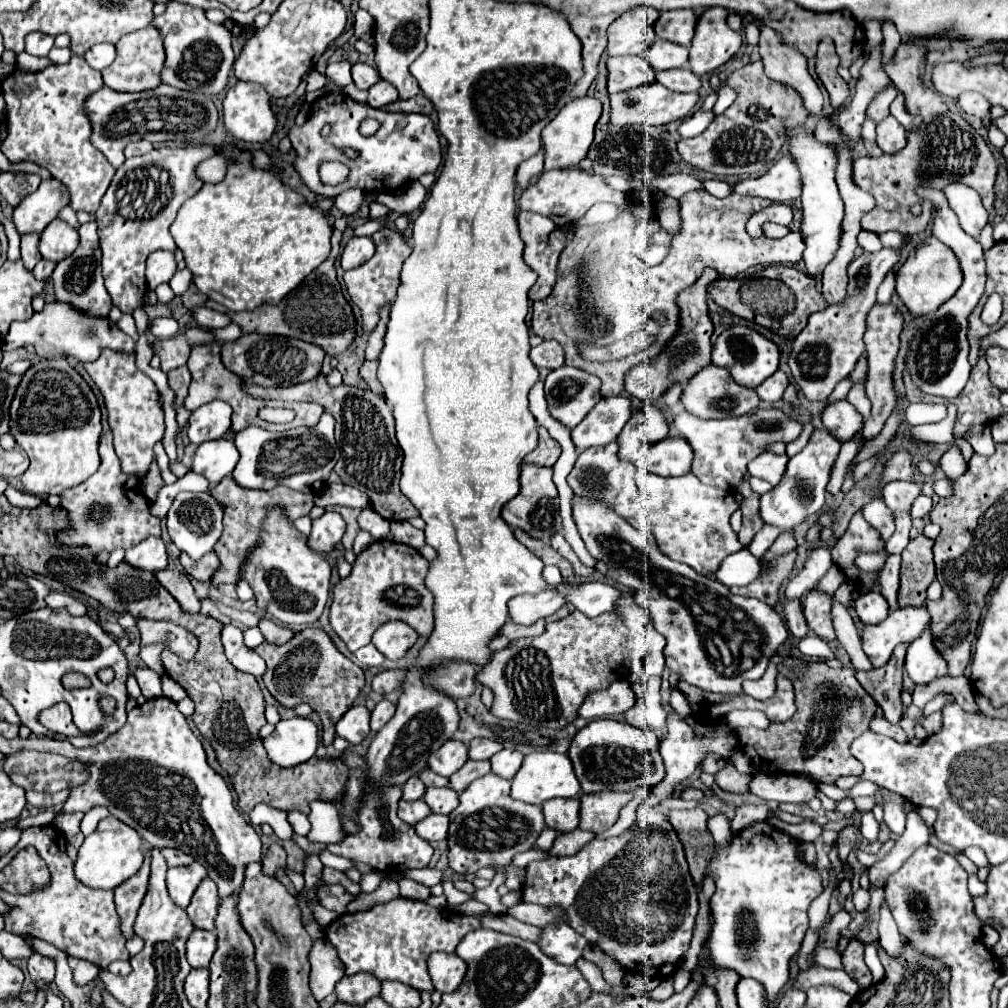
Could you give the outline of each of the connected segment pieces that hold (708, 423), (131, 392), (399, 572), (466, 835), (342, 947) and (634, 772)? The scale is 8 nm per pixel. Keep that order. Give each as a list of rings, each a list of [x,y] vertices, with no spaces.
[[[755,410],[751,414],[739,418],[723,418],[723,420],[703,420],[689,412],[679,412],[673,416],[673,426],[679,434],[693,446],[693,474],[701,480],[701,484],[717,486],[721,490],[733,492],[737,484],[747,474],[747,464],[761,452],[765,452],[771,442],[791,442],[801,432],[801,420],[793,418],[781,410]]]
[[[103,350],[103,354],[95,362],[87,362],[85,368],[105,398],[121,468],[125,474],[135,474],[141,480],[155,456],[153,446],[165,432],[163,410],[157,406],[157,386],[135,366],[135,354],[113,354],[113,350]]]
[[[375,542],[357,556],[351,576],[333,588],[333,604],[329,610],[333,630],[351,652],[367,646],[373,632],[389,620],[403,620],[415,628],[417,634],[431,634],[433,594],[423,582],[427,570],[429,562],[419,554],[419,550],[397,542]]]
[[[487,774],[479,780],[473,780],[459,796],[461,804],[449,814],[449,868],[457,874],[475,874],[479,868],[495,866],[499,872],[505,874],[505,884],[511,890],[519,890],[525,880],[525,870],[511,866],[513,856],[517,852],[529,850],[535,840],[539,838],[541,830],[545,828],[543,812],[539,806],[521,802],[511,798],[509,794],[511,782],[497,776]]]
[[[395,898],[387,904],[377,904],[371,910],[365,912],[355,912],[355,914],[343,914],[337,920],[333,920],[327,928],[325,928],[325,936],[329,938],[329,942],[337,948],[341,962],[345,964],[345,974],[353,976],[359,972],[369,972],[375,978],[383,980],[397,980],[403,982],[415,990],[427,990],[433,992],[433,984],[427,972],[427,958],[433,952],[455,952],[457,944],[463,940],[463,936],[469,930],[479,928],[481,922],[477,916],[451,916],[445,914],[443,910],[437,910],[421,900],[409,900],[409,898]]]
[[[595,720],[587,724],[571,740],[569,758],[585,794],[603,790],[635,792],[639,786],[653,788],[665,778],[665,766],[659,754],[659,738],[653,732],[635,728],[627,722]]]

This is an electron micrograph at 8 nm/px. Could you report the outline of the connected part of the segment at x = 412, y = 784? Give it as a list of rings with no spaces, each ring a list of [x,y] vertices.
[[[411,778],[403,786],[403,800],[419,800],[425,794],[425,784],[419,778]]]

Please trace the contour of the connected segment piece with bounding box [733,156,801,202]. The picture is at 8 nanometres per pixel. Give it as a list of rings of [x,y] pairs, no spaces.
[[[789,156],[775,162],[763,176],[747,178],[733,184],[733,192],[741,196],[759,196],[773,202],[791,202],[801,196],[801,178]]]

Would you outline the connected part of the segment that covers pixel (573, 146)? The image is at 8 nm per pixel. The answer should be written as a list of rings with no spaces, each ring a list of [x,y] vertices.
[[[591,96],[577,98],[561,108],[561,112],[543,128],[543,134],[541,134],[541,140],[545,146],[545,170],[569,168],[569,166],[579,164],[587,156],[587,150],[593,142],[595,124],[601,112],[603,112],[603,104]]]

